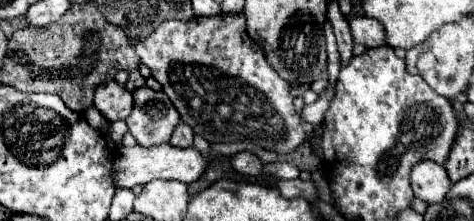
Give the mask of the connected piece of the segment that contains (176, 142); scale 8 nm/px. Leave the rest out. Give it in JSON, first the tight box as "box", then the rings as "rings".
{"box":[170,123,194,149],"rings":[[[180,123],[180,125],[174,129],[174,133],[172,133],[170,145],[180,147],[180,149],[192,147],[192,137],[194,137],[194,133],[190,131],[190,127],[186,127],[186,123]]]}

